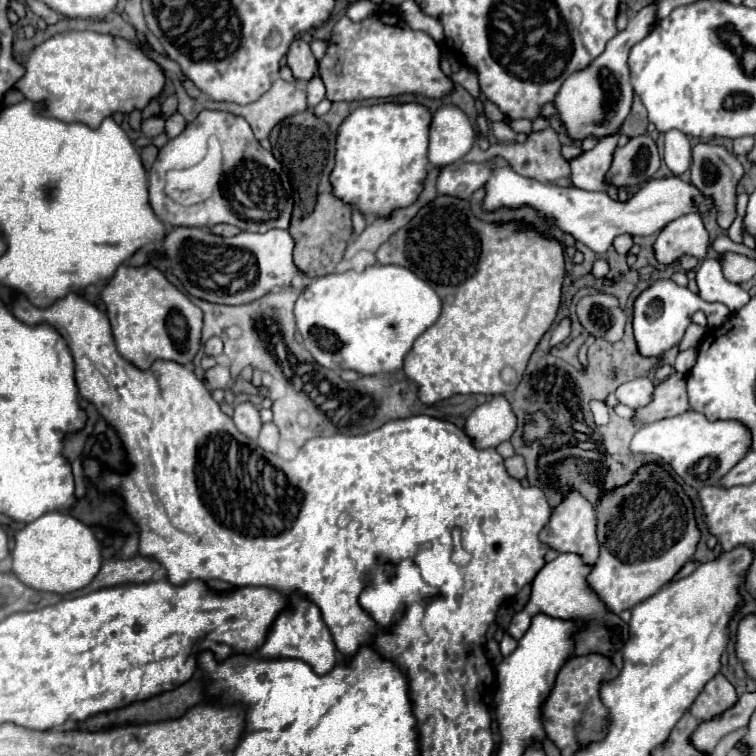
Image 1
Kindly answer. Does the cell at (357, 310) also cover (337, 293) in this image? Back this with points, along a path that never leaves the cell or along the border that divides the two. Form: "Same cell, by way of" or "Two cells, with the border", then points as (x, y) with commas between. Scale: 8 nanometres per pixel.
Same cell, by way of (347, 310)

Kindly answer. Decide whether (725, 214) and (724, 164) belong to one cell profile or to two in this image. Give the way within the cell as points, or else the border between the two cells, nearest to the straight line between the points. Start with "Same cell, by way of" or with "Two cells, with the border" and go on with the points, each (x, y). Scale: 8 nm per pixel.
Same cell, by way of (727, 190)

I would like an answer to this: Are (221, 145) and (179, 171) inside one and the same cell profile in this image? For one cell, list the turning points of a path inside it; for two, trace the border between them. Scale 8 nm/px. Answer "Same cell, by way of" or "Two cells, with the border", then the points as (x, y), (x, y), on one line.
Same cell, by way of (189, 176)

